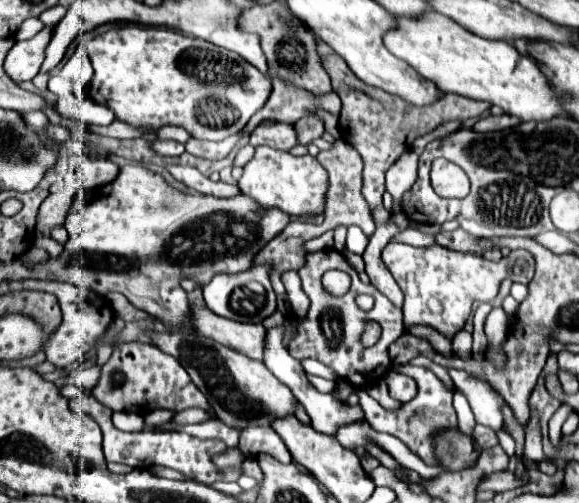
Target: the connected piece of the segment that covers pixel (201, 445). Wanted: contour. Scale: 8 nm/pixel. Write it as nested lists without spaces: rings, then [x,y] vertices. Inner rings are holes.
[[[80,396],[70,400],[72,412],[84,412],[96,420],[104,434],[104,458],[108,462],[120,462],[132,468],[150,468],[150,466],[166,466],[178,470],[186,478],[196,482],[206,482],[212,486],[214,482],[236,482],[242,475],[242,466],[220,470],[214,464],[216,454],[224,454],[228,446],[222,440],[198,440],[194,436],[182,432],[154,432],[154,430],[140,430],[140,432],[120,432],[112,424],[112,410],[94,400],[94,396]]]

